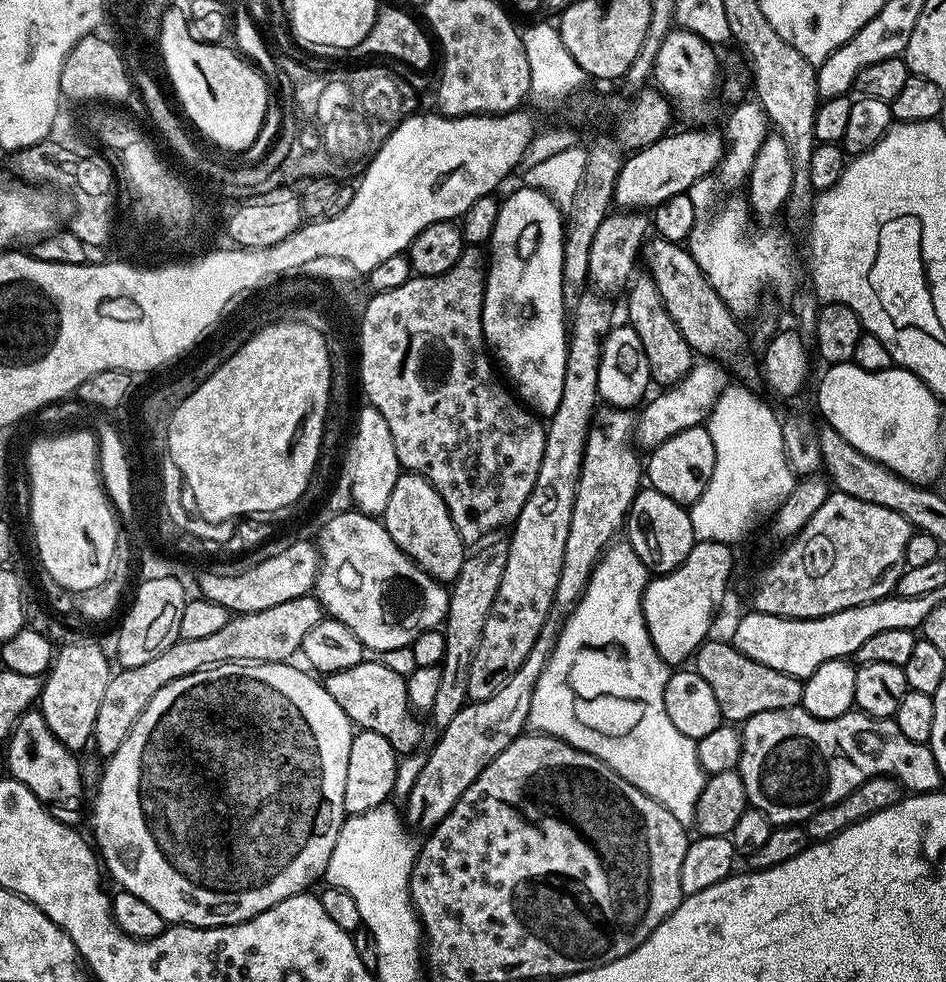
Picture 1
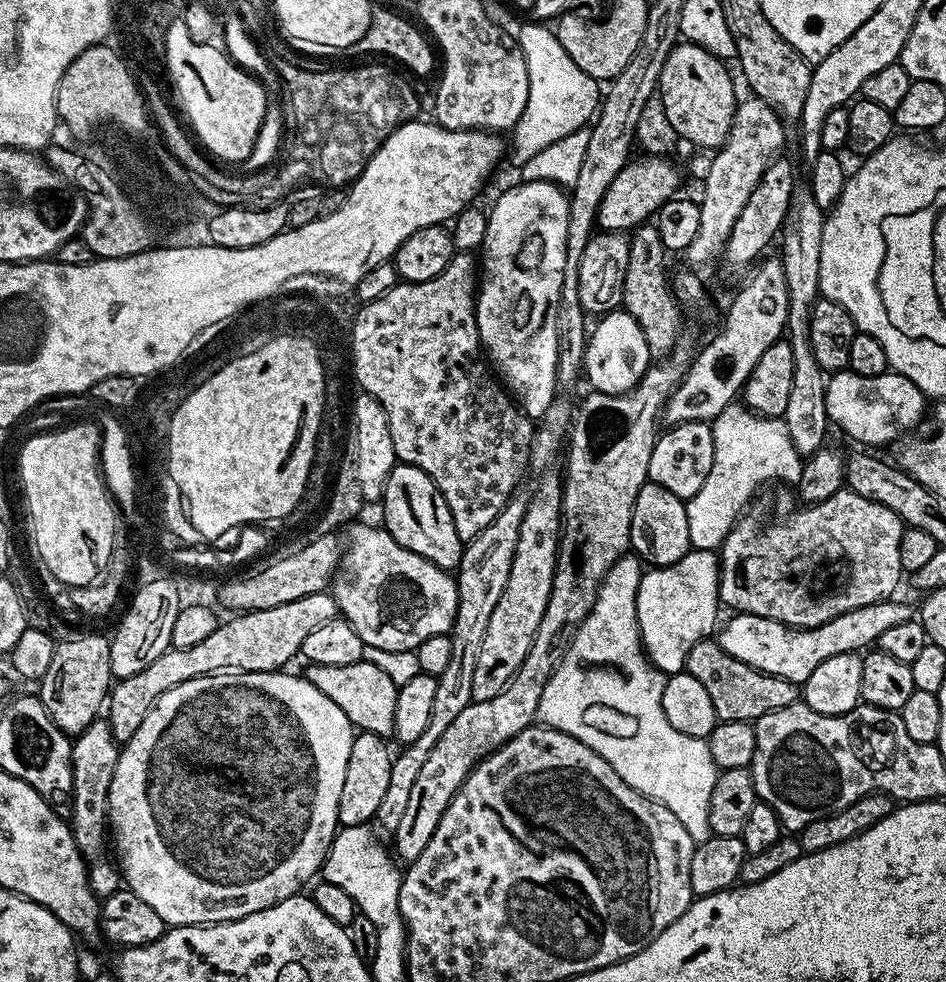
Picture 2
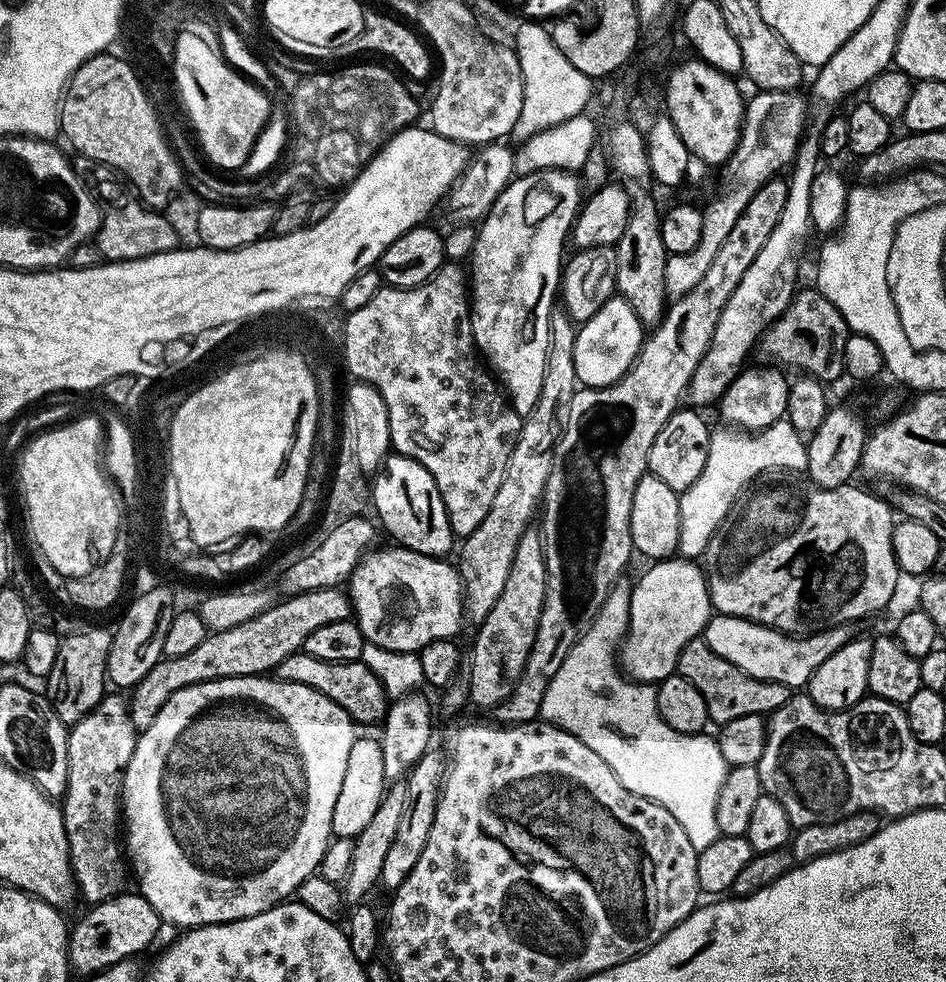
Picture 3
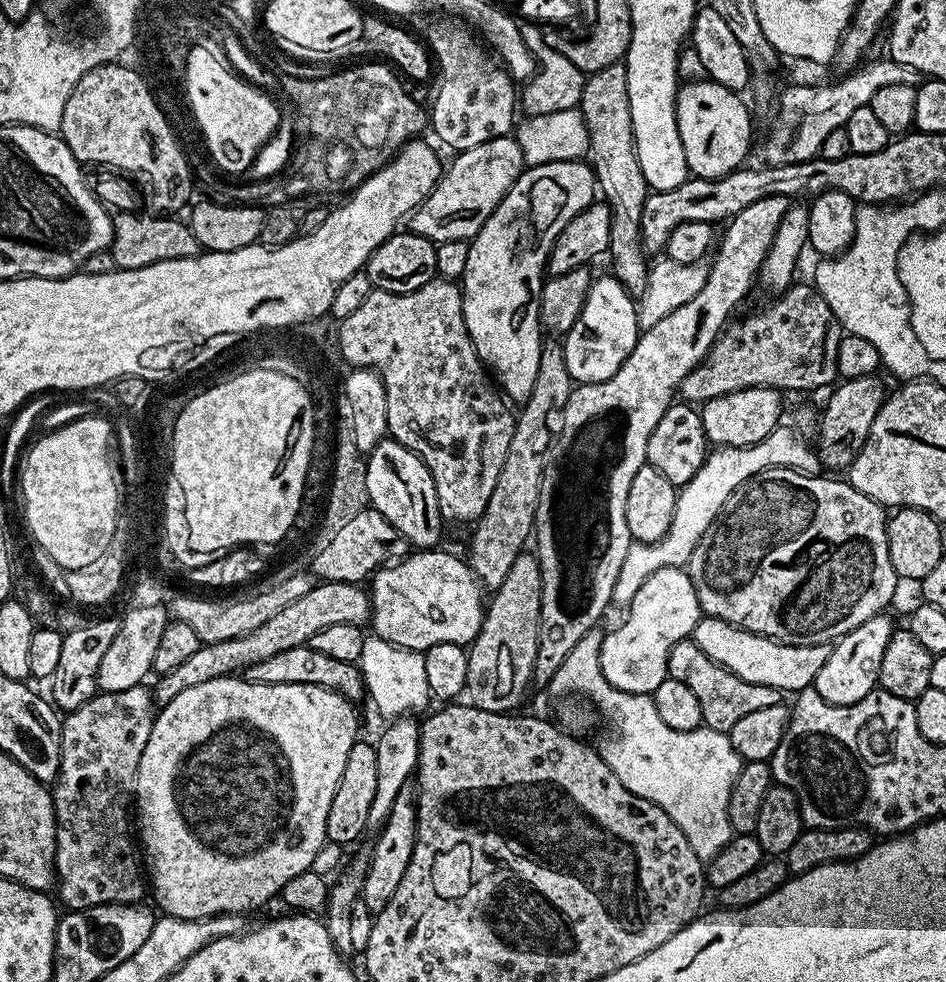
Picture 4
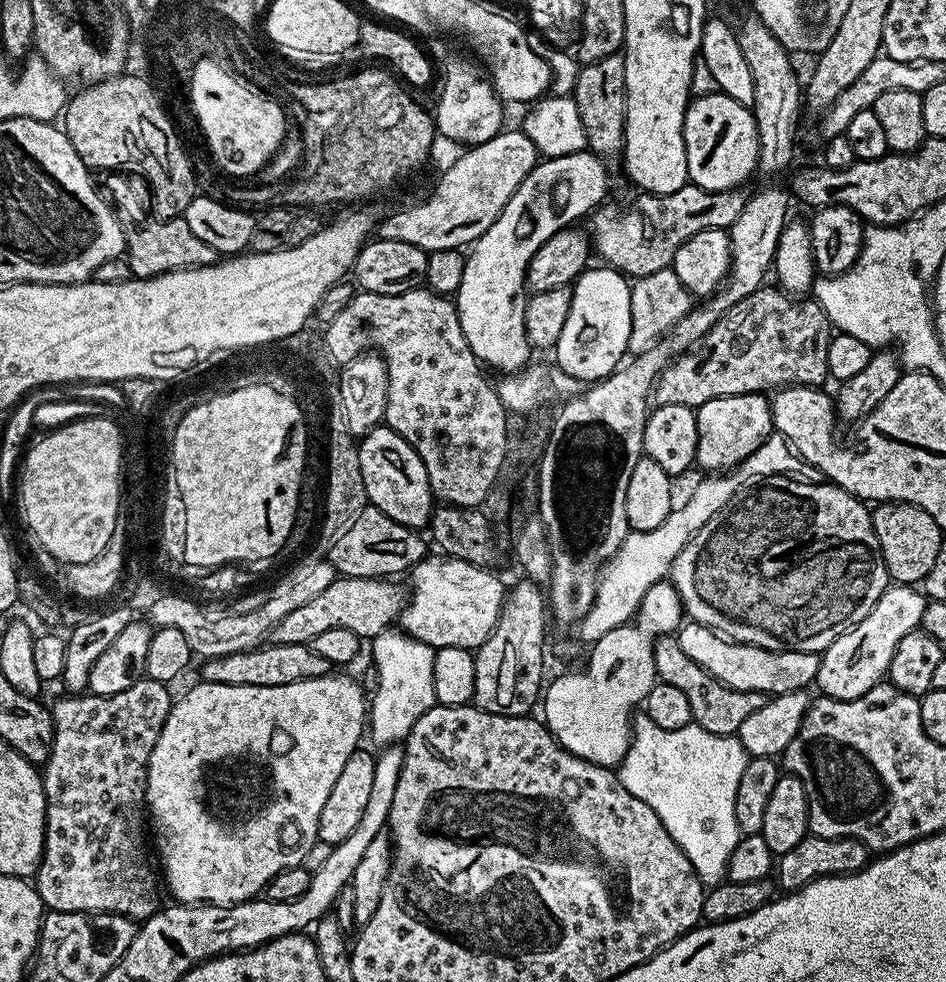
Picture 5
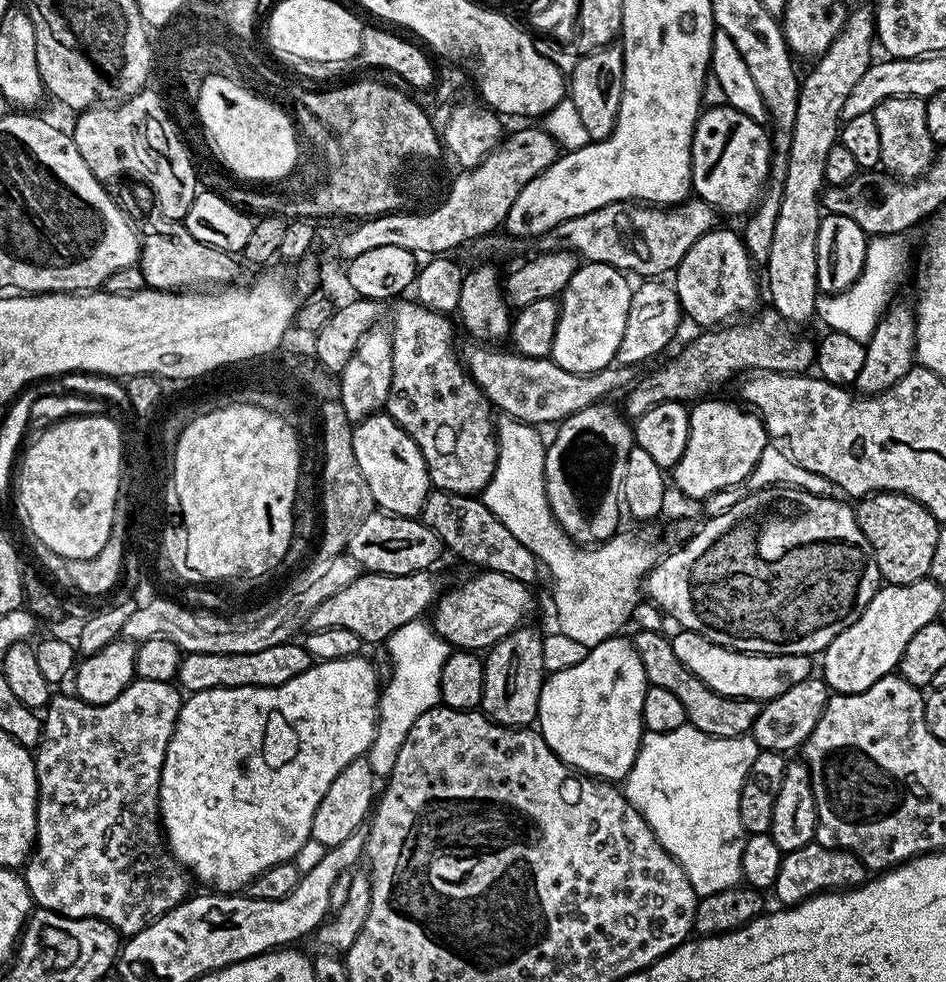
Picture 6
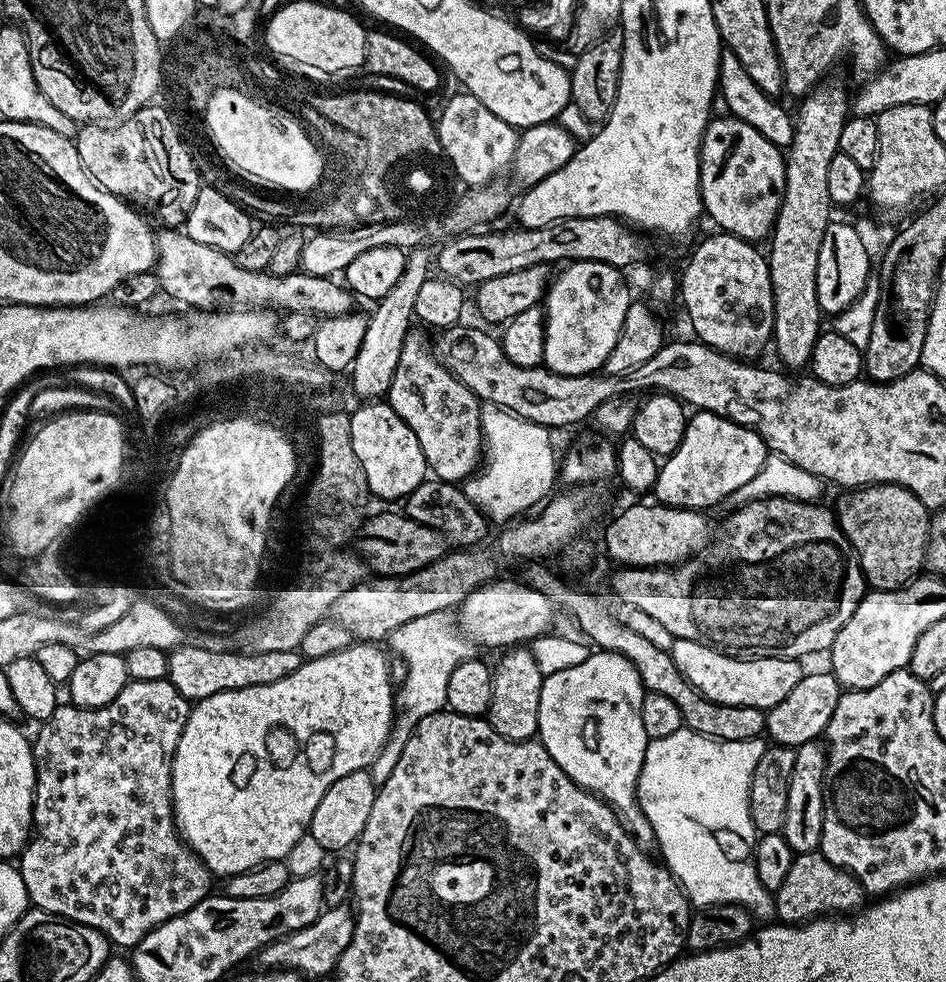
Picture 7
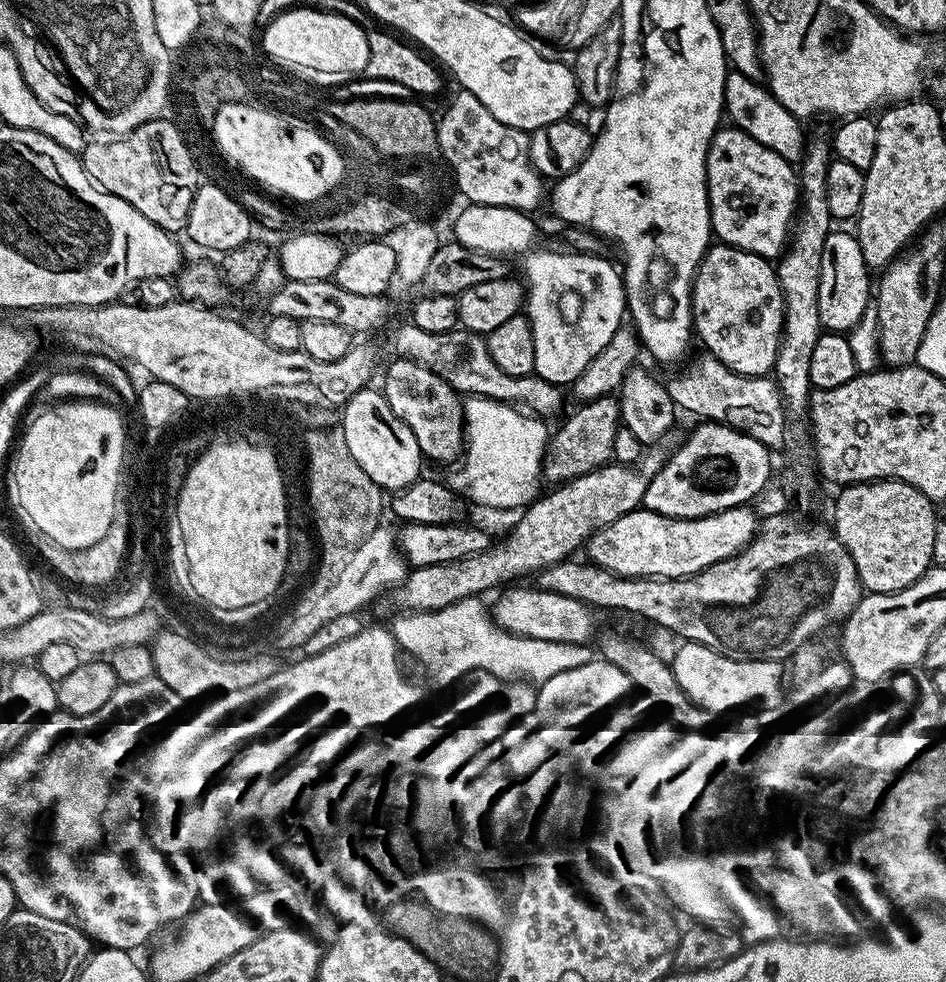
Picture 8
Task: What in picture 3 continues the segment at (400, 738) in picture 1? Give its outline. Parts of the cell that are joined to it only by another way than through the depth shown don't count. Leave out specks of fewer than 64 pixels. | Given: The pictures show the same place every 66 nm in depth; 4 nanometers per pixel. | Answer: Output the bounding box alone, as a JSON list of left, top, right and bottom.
[274,650,389,725]

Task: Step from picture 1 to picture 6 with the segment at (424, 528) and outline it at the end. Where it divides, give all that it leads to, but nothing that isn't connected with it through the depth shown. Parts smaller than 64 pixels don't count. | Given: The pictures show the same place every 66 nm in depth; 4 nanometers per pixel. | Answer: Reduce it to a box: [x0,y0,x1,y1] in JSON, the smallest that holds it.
[352,414,430,517]

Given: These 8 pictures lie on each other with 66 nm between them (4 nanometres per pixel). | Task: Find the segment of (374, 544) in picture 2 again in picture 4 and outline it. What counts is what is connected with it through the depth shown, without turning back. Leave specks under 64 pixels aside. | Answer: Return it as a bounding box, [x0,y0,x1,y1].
[370,550,485,652]

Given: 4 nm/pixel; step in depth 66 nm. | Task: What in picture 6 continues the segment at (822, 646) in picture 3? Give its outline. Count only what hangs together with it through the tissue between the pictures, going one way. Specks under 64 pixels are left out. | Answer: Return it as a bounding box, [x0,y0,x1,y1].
[671,630,813,702]

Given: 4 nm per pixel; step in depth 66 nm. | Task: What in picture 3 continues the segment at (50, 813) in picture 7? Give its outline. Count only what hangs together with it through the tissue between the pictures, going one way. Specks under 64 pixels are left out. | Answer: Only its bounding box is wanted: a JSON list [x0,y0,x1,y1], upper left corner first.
[62,694,138,906]

